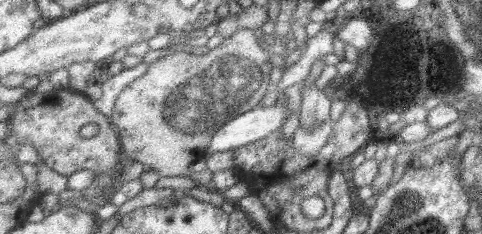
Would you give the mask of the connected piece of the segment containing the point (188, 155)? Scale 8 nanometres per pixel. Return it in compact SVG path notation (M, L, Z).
M239 28L232 36L225 39L223 45L217 47L217 49L209 51L209 53L203 55L203 57L195 57L195 55L192 55L188 49L184 51L168 50L164 57L151 63L147 71L142 76L139 76L137 79L129 83L120 92L116 99L111 119L119 131L123 154L128 155L134 161L144 163L154 171L158 172L160 176L175 177L175 175L185 175L201 186L209 184L213 177L213 173L207 168L199 172L191 172L189 171L191 165L193 165L197 159L200 159L201 156L205 156L206 149L211 145L212 137L215 137L215 134L219 133L219 129L223 129L223 126L235 117L241 116L243 113L250 113L253 109L258 108L261 105L261 99L263 99L263 97L267 95L267 92L273 88L274 83L269 76L271 75L271 69L275 66L272 61L273 54L270 49L261 47L261 45L257 43L257 40L259 39L255 37L253 29Z

